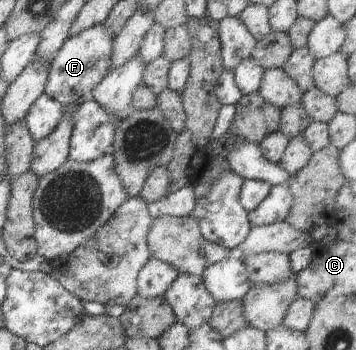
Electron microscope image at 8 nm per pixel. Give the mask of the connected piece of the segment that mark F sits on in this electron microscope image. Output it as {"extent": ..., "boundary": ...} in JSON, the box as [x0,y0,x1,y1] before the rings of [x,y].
{"extent":[44,24,113,109],"boundary":[[[97,24],[67,38],[49,63],[50,69],[44,92],[67,109],[79,98],[88,98],[90,91],[111,71],[112,41],[113,36],[103,24]]]}

